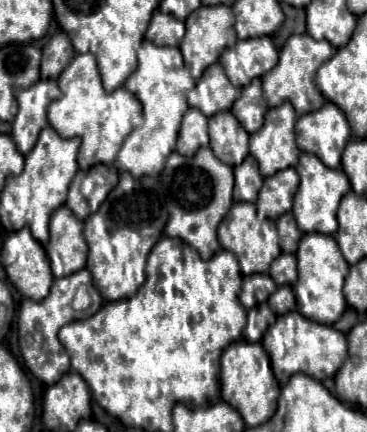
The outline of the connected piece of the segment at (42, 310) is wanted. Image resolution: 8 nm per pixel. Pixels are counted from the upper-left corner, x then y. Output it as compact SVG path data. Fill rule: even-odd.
M80 269L68 277L60 277L60 279L54 279L54 285L50 289L50 295L42 301L32 301L32 299L24 299L22 305L20 305L20 313L18 313L18 335L20 335L20 351L22 351L22 357L24 357L24 363L26 367L30 369L30 373L34 377L38 377L40 381L44 381L46 385L52 385L52 383L58 383L62 375L68 373L70 369L70 359L68 359L68 353L64 351L62 343L58 343L58 329L64 327L66 323L70 321L76 321L76 319L86 319L90 315L94 315L98 309L102 307L102 297L100 293L94 289L92 285L92 275L88 269ZM78 285L88 285L90 287L90 293L94 297L94 303L90 309L86 311L74 311L72 309L72 297L78 289Z

